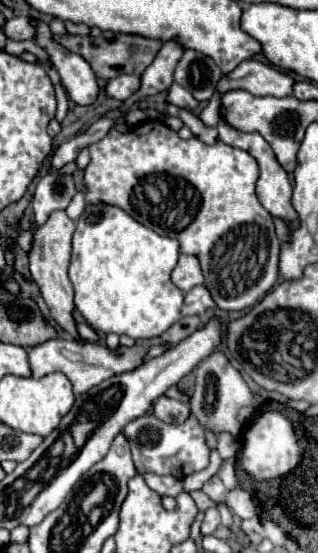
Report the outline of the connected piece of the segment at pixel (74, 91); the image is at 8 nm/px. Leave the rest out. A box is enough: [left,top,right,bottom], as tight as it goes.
[34,20,100,106]

